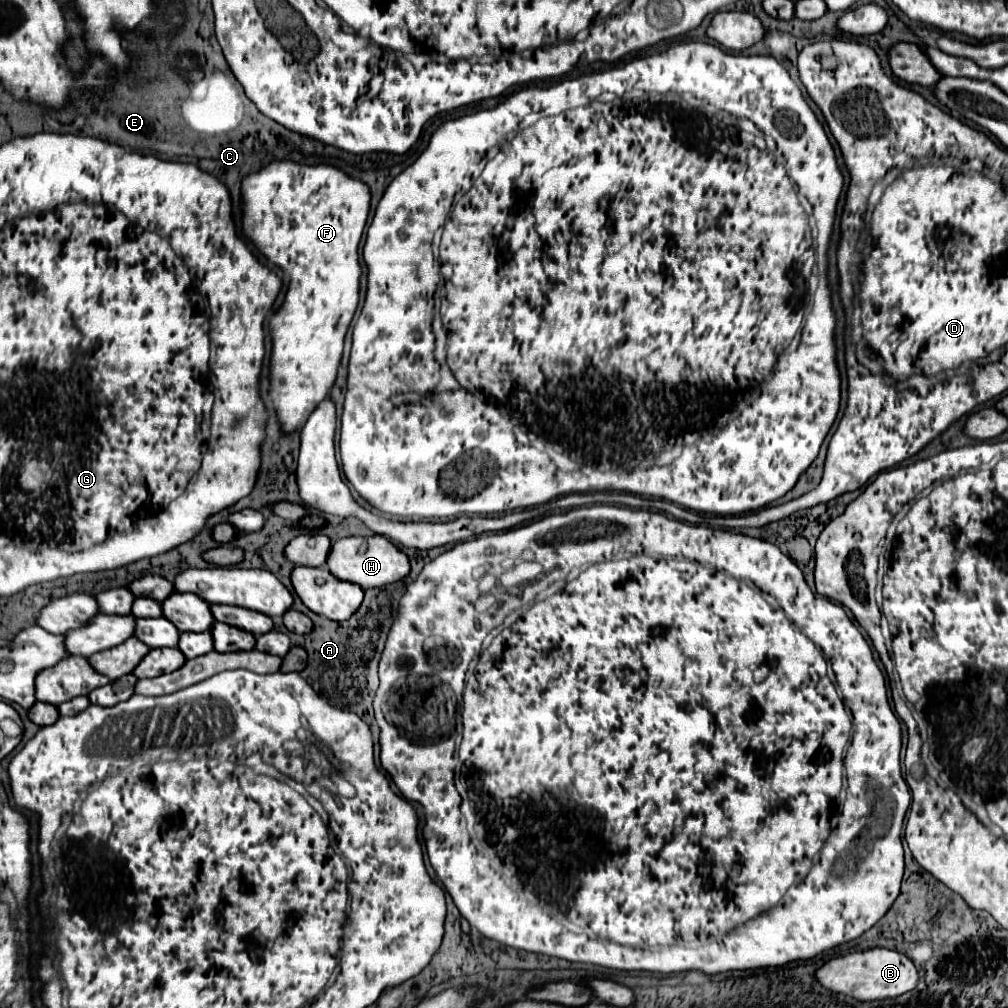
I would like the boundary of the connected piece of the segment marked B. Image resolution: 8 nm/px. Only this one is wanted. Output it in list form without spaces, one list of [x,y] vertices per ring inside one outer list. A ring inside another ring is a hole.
[[[881,947],[847,953],[843,957],[833,957],[827,963],[823,963],[819,969],[815,969],[813,977],[825,989],[833,993],[845,993],[859,1001],[897,997],[897,995],[911,991],[917,985],[917,969],[913,961],[899,951],[881,949]]]

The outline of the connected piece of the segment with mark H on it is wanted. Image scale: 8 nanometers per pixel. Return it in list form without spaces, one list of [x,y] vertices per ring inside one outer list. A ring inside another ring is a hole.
[[[381,535],[347,537],[333,543],[327,557],[327,567],[337,579],[357,583],[359,587],[369,589],[369,587],[383,587],[387,583],[395,583],[403,579],[409,573],[409,559],[401,549],[397,549],[389,539]]]

